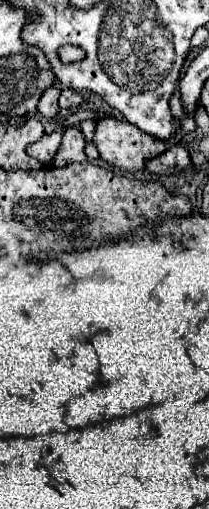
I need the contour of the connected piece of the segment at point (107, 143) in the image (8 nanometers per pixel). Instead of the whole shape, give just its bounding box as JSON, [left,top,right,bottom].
[92,117,168,171]

